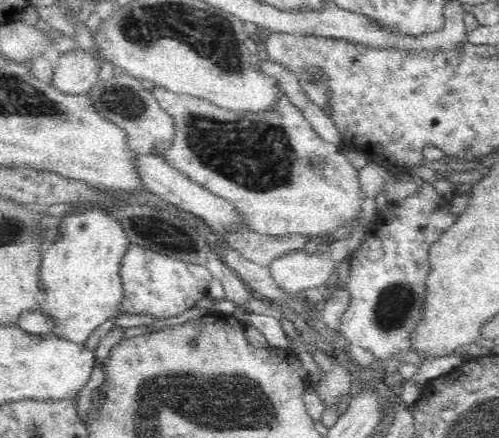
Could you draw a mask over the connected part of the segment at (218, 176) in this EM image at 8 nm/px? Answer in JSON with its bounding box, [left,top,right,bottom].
[152,85,366,237]

